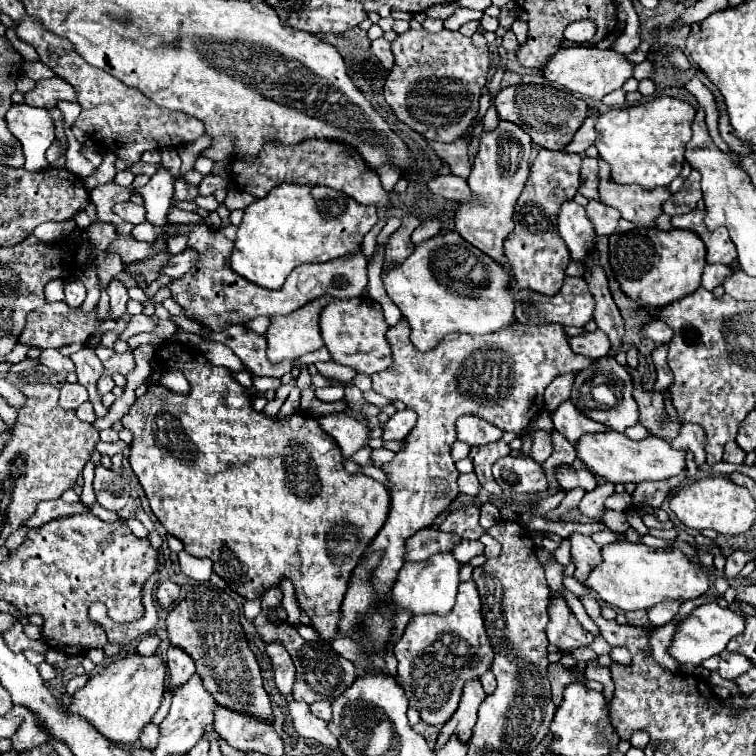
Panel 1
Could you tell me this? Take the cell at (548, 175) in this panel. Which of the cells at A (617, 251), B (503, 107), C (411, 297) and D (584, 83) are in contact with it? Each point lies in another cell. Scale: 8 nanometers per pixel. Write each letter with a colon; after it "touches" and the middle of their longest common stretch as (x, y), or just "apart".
A: apart
B: touches (551, 149)
C: touches (513, 282)
D: apart

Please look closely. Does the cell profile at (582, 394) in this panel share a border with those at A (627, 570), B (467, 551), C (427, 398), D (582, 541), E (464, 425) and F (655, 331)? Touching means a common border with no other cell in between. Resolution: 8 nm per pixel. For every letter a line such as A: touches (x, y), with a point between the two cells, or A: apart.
A: apart
B: apart
C: touches (587, 367)
D: apart
E: apart
F: apart

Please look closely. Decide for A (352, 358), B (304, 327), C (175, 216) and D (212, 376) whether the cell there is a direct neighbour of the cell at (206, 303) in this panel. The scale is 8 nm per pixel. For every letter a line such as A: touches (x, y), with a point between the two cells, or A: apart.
A: touches (349, 298)
B: touches (303, 305)
C: touches (190, 223)
D: apart

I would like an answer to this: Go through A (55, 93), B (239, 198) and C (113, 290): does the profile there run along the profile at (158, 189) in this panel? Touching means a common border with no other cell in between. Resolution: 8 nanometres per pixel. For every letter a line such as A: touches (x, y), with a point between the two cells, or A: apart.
A: apart
B: apart
C: apart

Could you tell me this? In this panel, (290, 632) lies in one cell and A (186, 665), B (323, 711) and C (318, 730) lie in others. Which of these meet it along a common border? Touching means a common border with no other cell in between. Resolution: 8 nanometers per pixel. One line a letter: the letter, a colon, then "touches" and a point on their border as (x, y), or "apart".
A: apart
B: touches (320, 700)
C: touches (302, 701)

